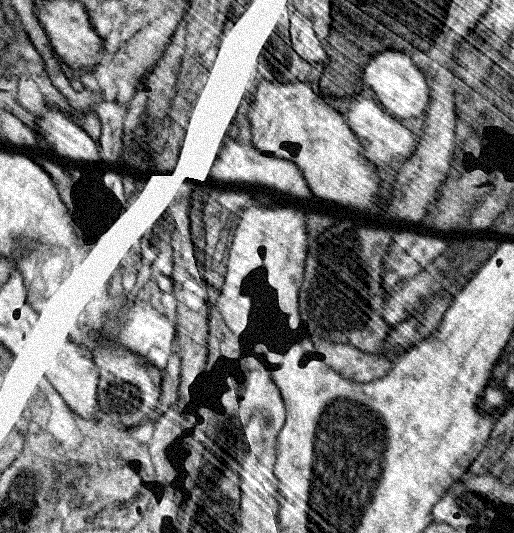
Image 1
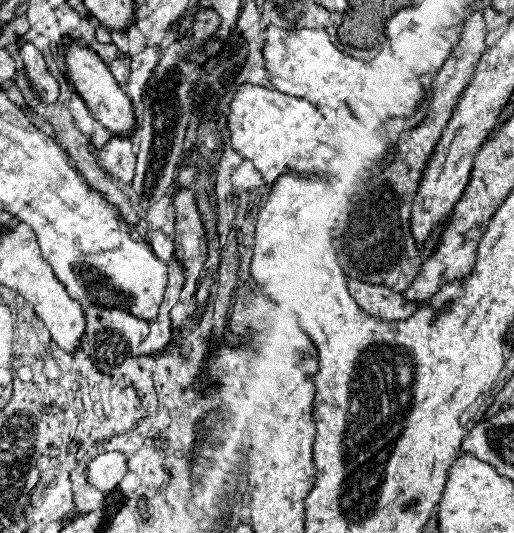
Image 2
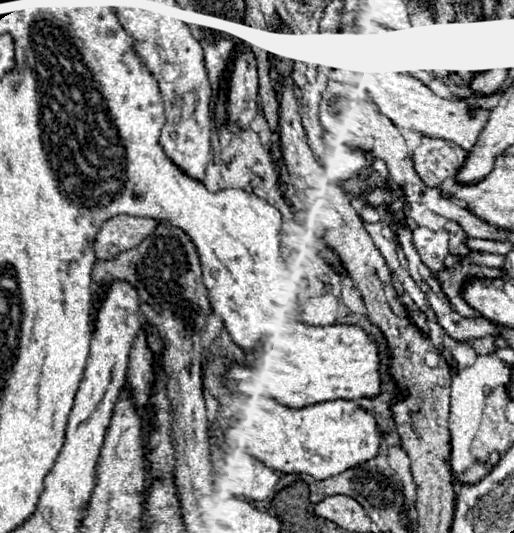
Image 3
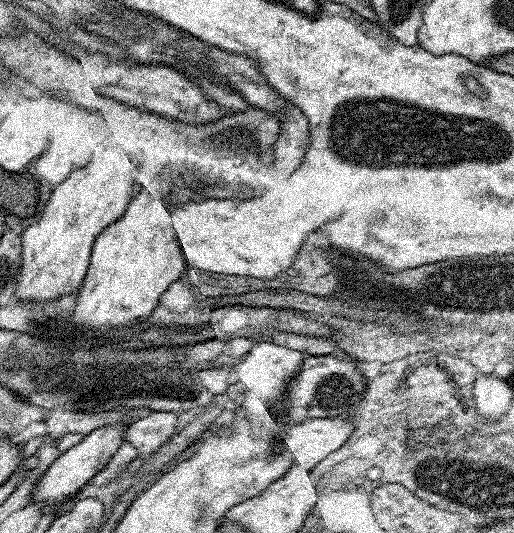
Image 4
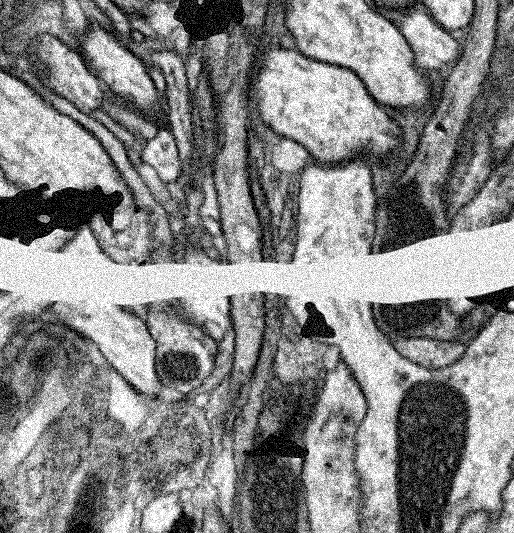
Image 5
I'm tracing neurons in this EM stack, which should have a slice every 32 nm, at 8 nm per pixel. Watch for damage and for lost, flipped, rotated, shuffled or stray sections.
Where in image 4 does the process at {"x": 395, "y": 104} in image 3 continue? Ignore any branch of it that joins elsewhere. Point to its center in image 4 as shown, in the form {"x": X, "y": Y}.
{"x": 273, "y": 515}

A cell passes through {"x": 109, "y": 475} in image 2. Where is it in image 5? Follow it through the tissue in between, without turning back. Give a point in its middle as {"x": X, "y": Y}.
{"x": 163, "y": 513}

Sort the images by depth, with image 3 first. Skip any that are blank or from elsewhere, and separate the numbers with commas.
3, 5, 1, 4, 2

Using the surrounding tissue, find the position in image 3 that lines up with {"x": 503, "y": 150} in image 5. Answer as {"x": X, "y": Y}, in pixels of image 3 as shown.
{"x": 119, "y": 414}

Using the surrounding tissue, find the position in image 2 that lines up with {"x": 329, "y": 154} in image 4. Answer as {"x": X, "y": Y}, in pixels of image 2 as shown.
{"x": 368, "y": 338}

